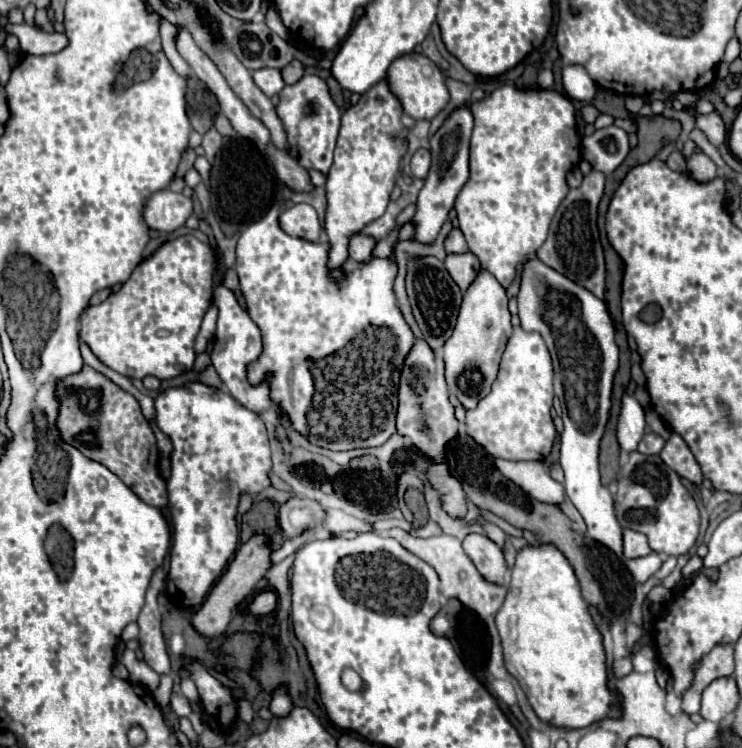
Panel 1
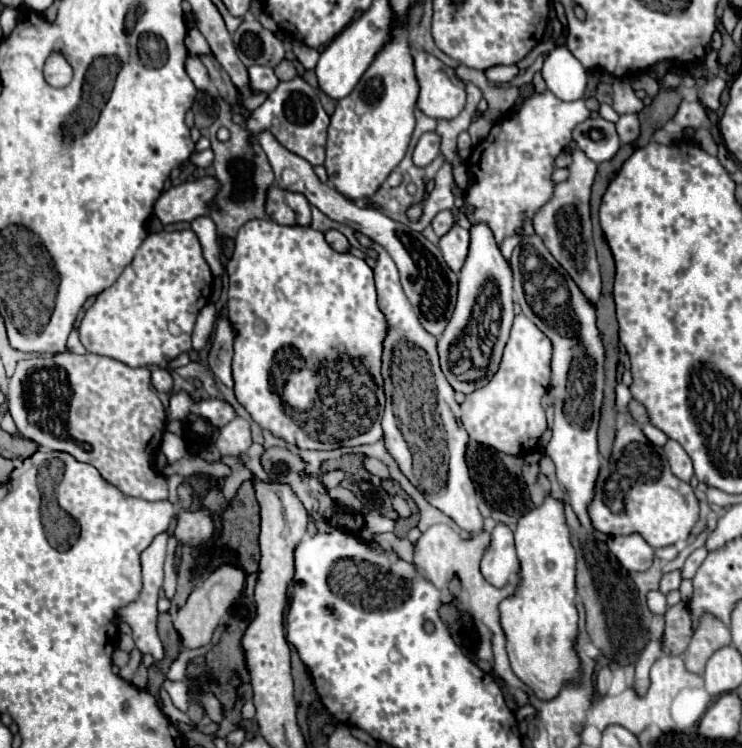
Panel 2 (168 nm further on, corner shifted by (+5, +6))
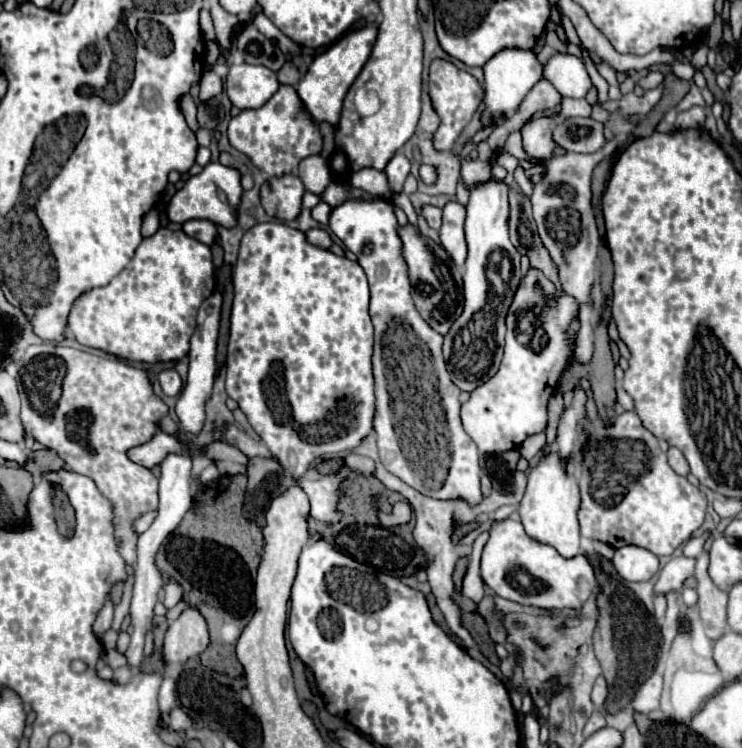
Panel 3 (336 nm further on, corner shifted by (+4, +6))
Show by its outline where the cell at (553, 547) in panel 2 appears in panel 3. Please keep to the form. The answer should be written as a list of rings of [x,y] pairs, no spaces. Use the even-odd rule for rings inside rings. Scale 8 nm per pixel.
[[[558,453],[542,457],[534,467],[528,469],[528,487],[520,503],[520,519],[526,535],[538,543],[554,547],[564,559],[572,559],[580,553],[580,527],[576,519],[580,507],[580,493],[578,481],[572,473],[574,463],[568,463],[568,469],[564,469]]]

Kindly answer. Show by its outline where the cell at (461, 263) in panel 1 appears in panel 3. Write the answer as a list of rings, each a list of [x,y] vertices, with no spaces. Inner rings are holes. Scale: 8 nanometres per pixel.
[[[448,203],[444,209],[444,219],[440,227],[440,243],[452,257],[452,261],[462,267],[466,261],[466,239],[464,239],[464,219],[466,209],[460,203]]]

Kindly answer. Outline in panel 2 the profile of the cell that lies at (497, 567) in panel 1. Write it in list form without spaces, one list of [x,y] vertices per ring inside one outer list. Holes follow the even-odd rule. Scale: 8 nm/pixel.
[[[355,231],[357,241],[363,249],[375,249],[377,251],[377,265],[373,267],[375,275],[375,287],[377,287],[377,305],[383,311],[387,319],[387,337],[383,341],[383,389],[385,389],[385,413],[383,413],[383,441],[387,453],[395,459],[401,473],[415,485],[423,497],[437,509],[441,509],[445,515],[449,515],[465,533],[479,533],[483,529],[483,517],[477,509],[477,489],[471,481],[467,463],[465,463],[465,451],[469,443],[469,435],[461,425],[459,419],[459,405],[453,401],[455,391],[441,373],[439,357],[437,357],[437,339],[423,329],[419,319],[415,317],[415,311],[411,303],[407,301],[403,287],[399,283],[399,271],[395,263],[391,261],[389,253],[371,241],[367,235]]]

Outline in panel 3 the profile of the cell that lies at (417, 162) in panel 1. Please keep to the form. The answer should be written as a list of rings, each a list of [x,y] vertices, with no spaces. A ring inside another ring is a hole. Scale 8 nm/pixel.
[[[434,59],[430,65],[430,75],[428,75],[428,95],[432,101],[434,111],[440,117],[440,127],[434,133],[434,149],[436,151],[450,151],[456,143],[456,137],[460,135],[462,127],[472,119],[478,103],[482,101],[484,93],[480,83],[466,71],[460,71],[458,67],[454,67],[450,61],[444,59]]]

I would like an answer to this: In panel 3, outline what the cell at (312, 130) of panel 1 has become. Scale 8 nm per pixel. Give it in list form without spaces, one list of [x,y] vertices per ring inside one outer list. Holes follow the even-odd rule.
[[[280,85],[280,89],[260,109],[246,109],[238,117],[232,117],[228,125],[228,139],[234,149],[244,153],[250,163],[268,177],[296,175],[302,159],[320,155],[322,151],[318,123],[306,109],[298,91],[290,85]]]

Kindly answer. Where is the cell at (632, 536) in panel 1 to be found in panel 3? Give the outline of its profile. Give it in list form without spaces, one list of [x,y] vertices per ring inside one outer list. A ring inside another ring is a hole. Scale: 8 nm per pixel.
[[[624,545],[616,549],[612,563],[618,575],[626,581],[648,581],[658,573],[658,557],[638,545]]]

